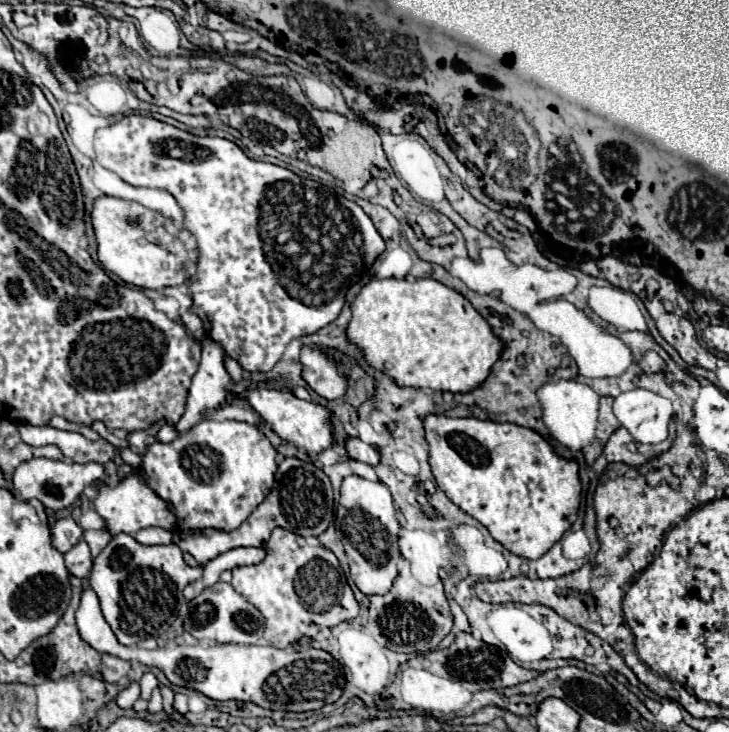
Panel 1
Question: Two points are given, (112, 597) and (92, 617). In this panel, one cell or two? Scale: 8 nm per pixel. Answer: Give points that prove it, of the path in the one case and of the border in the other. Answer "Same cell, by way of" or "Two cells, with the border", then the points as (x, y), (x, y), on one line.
Two cells, with the border (87, 585), (98, 595), (102, 615), (104, 615), (106, 623), (108, 623), (114, 635), (116, 635), (116, 639), (122, 644)

